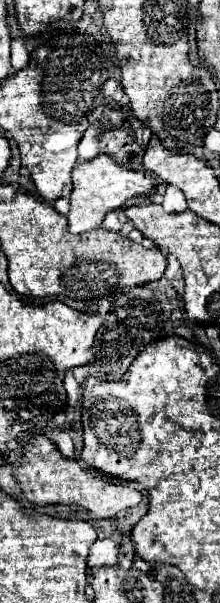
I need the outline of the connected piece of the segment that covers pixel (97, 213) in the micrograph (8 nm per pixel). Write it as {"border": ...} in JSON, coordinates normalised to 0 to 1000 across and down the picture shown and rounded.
{"border":[[[455,255],[427,265],[364,272],[327,282],[327,322],[318,322],[318,352],[309,352],[309,381],[327,388],[373,388],[464,375],[464,365],[491,352],[564,342],[573,332],[614,325],[682,328],[709,318],[709,299],[673,285],[618,285],[545,275],[500,259]]]}

